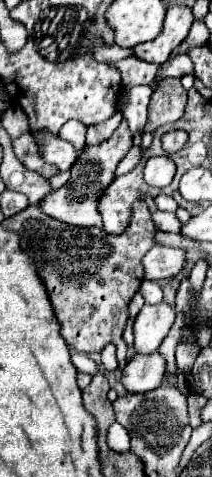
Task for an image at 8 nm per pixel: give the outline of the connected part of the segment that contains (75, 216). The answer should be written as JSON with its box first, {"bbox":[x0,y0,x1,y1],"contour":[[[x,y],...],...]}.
{"bbox":[41,119,131,227],"contour":[[[123,119],[119,123],[119,127],[115,129],[115,133],[103,141],[97,147],[85,147],[81,157],[79,157],[79,165],[75,165],[75,169],[71,169],[71,179],[65,187],[53,191],[51,195],[47,195],[43,199],[41,211],[51,215],[53,219],[59,219],[63,223],[71,223],[71,225],[79,225],[79,227],[89,227],[89,225],[103,225],[99,221],[99,211],[97,211],[97,197],[99,193],[103,193],[103,189],[107,189],[107,185],[115,179],[113,171],[117,167],[117,163],[127,155],[127,151],[131,149],[131,131],[127,121]]]}

